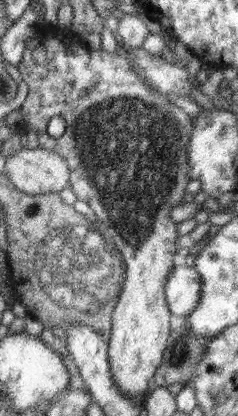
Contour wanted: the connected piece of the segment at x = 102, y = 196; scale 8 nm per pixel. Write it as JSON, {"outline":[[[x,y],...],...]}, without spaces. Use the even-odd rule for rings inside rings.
{"outline":[[[44,20],[36,24],[34,36],[27,41],[24,55],[17,68],[29,89],[23,105],[18,109],[21,110],[23,116],[22,121],[18,123],[18,130],[22,134],[26,134],[28,131],[34,131],[36,138],[38,138],[38,148],[56,152],[56,154],[67,162],[68,168],[70,169],[69,186],[72,187],[78,200],[84,200],[84,202],[87,202],[91,206],[97,216],[97,220],[109,226],[109,237],[119,249],[123,262],[126,264],[123,290],[119,293],[116,306],[111,315],[111,335],[107,340],[109,344],[108,360],[113,381],[117,384],[121,393],[127,397],[134,397],[135,399],[141,398],[140,395],[143,395],[148,389],[148,380],[155,375],[157,368],[160,366],[163,352],[168,342],[168,337],[170,336],[170,317],[173,314],[169,311],[165,297],[165,287],[166,281],[168,281],[168,277],[173,271],[174,253],[178,248],[176,240],[179,237],[177,224],[171,219],[171,212],[178,203],[182,202],[182,198],[186,192],[186,184],[191,179],[188,174],[189,164],[187,157],[188,138],[193,131],[191,118],[180,107],[170,103],[168,95],[159,93],[154,89],[148,90],[143,83],[142,77],[134,68],[134,65],[130,65],[127,59],[118,53],[110,54],[103,49],[100,49],[98,52],[88,49],[86,42],[78,34],[74,34],[71,29],[63,29],[58,26],[52,27],[52,24],[48,24]],[[53,116],[62,116],[66,120],[65,132],[60,138],[52,138],[46,131],[48,121]]]}

